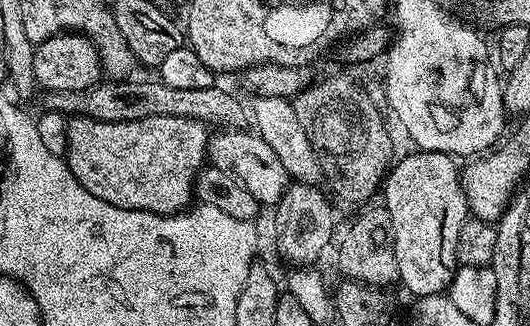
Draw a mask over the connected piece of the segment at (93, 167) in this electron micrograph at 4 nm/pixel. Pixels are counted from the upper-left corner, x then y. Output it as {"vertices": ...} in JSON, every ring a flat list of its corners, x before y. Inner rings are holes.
{"vertices":[[75,116,68,121,68,144,63,159,68,175,79,181,83,190,95,194,95,198,111,206,171,216,186,211,194,203,197,173,207,164,211,139,208,130,202,121,195,118,156,116,127,122,99,122,86,116]]}

